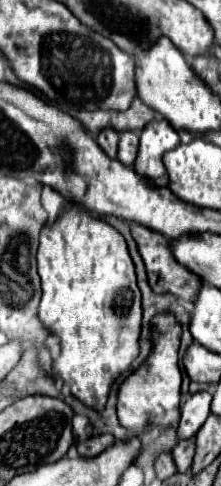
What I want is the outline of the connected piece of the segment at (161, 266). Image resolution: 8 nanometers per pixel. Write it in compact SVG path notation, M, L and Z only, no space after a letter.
M131 224L131 234L143 256L153 292L171 292L181 300L193 302L193 296L197 296L197 288L201 288L203 282L197 274L189 272L189 268L173 260L169 238L139 224Z

